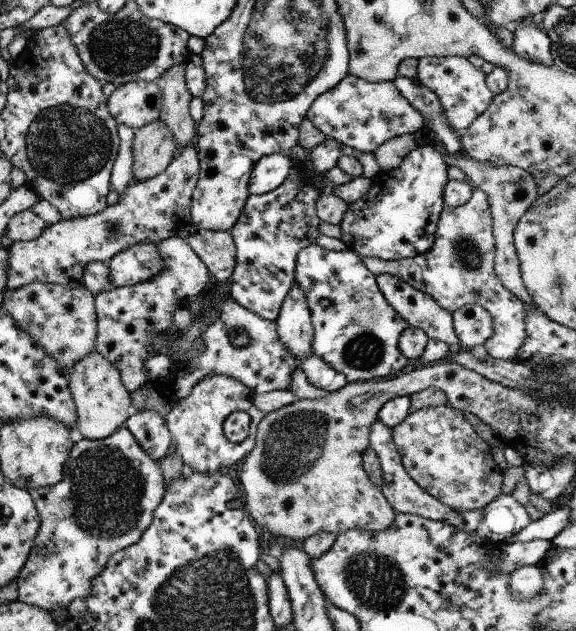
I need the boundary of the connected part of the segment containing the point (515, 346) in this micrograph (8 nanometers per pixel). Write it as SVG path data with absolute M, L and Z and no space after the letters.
M475 189L469 202L457 208L445 206L440 214L439 228L436 230L436 242L427 252L413 258L403 258L394 261L381 260L381 258L363 258L365 266L376 276L390 274L409 286L430 294L444 309L450 313L461 309L465 305L484 306L495 319L495 333L484 342L484 346L491 358L504 361L513 361L519 358L517 350L521 348L527 333L525 333L525 314L531 310L520 298L509 291L498 278L496 266L496 237L495 228L491 228L491 210L487 204L487 194L484 190Z

